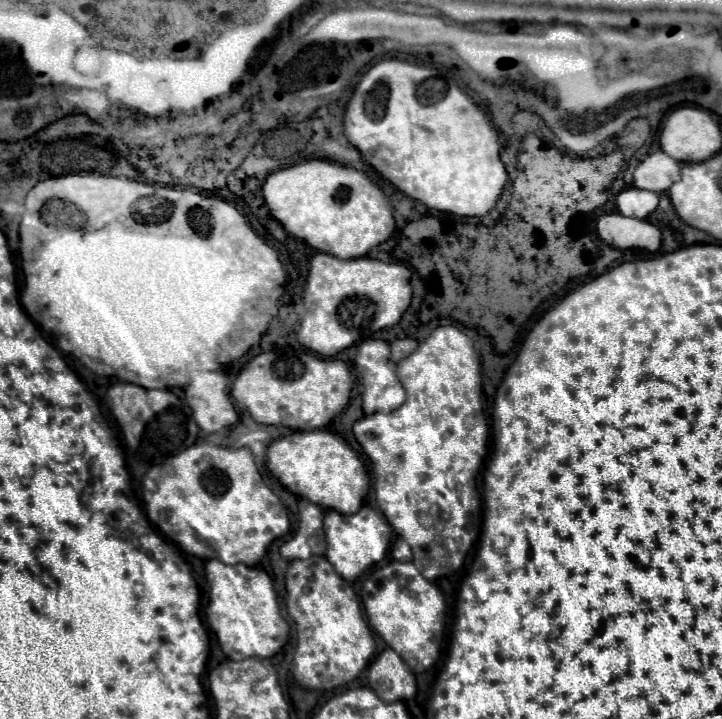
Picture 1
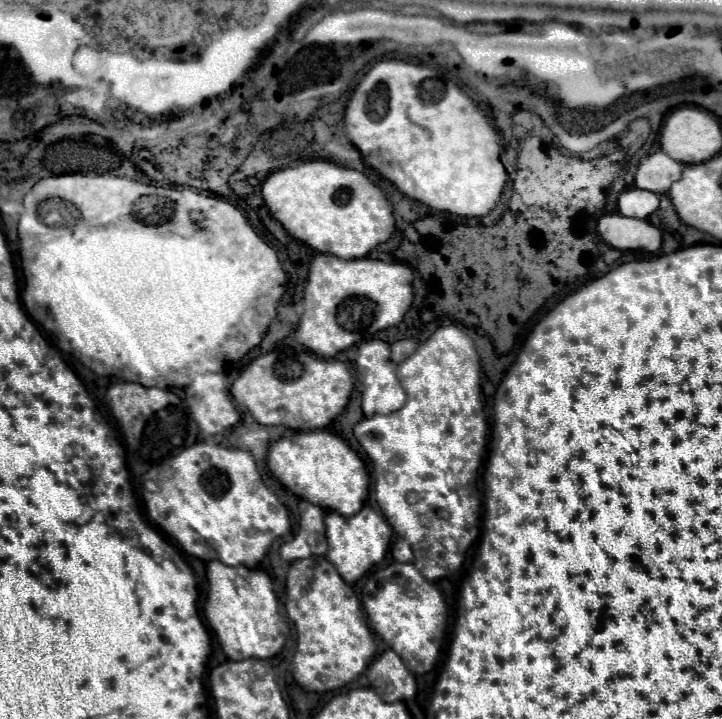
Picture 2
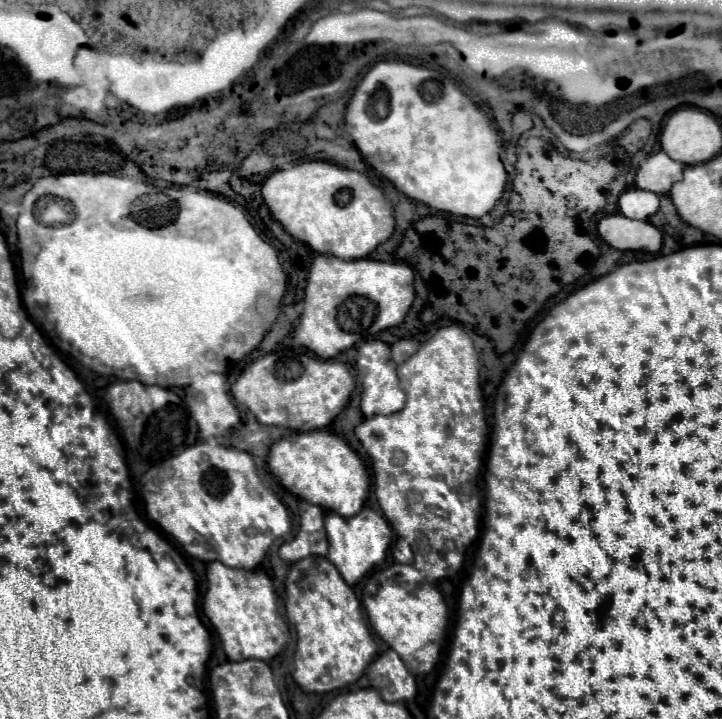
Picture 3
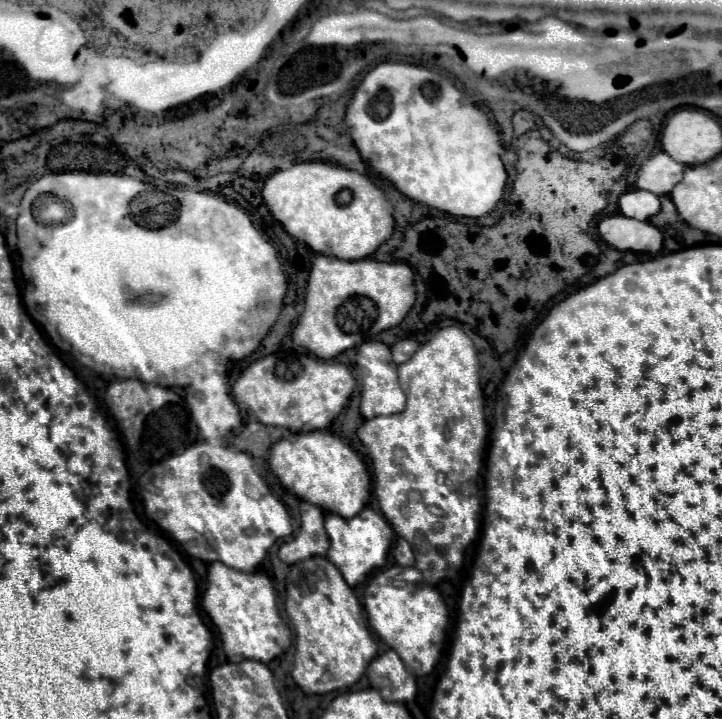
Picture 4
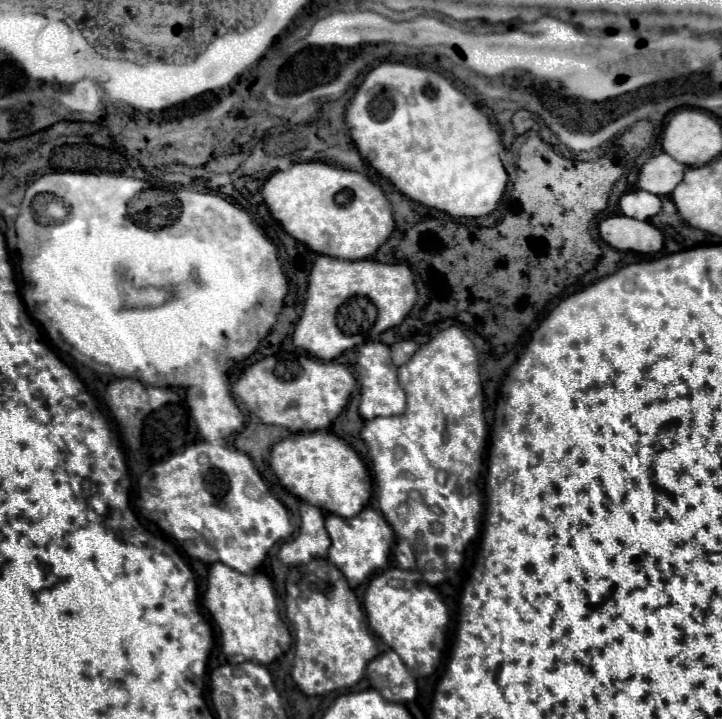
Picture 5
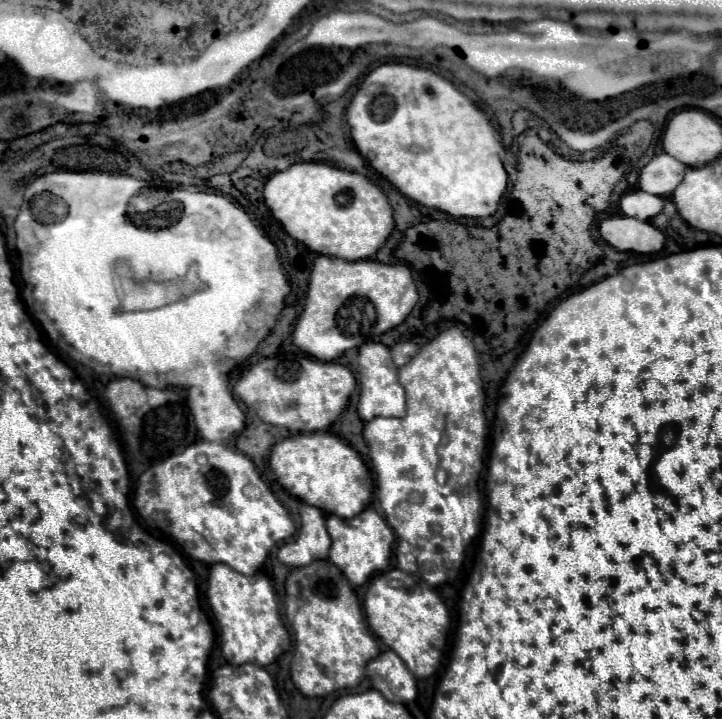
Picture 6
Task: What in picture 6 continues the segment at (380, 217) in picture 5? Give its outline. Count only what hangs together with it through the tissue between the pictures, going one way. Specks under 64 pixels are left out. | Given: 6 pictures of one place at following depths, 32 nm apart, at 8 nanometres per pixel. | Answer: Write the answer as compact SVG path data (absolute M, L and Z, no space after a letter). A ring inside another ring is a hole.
M298 162L272 174L264 186L264 200L294 240L312 252L342 260L372 258L394 228L392 206L378 186L362 174L322 162Z

